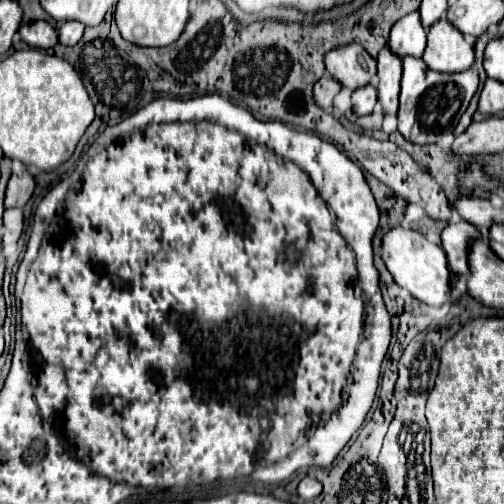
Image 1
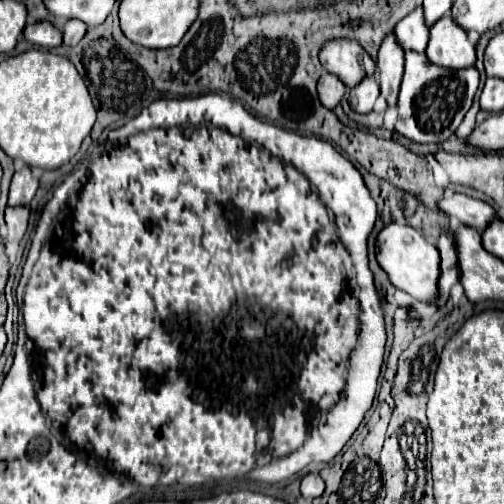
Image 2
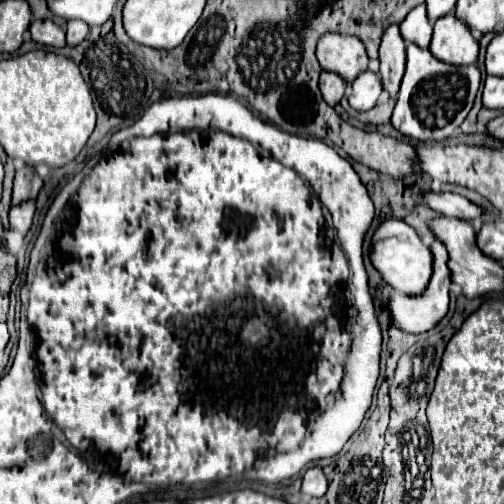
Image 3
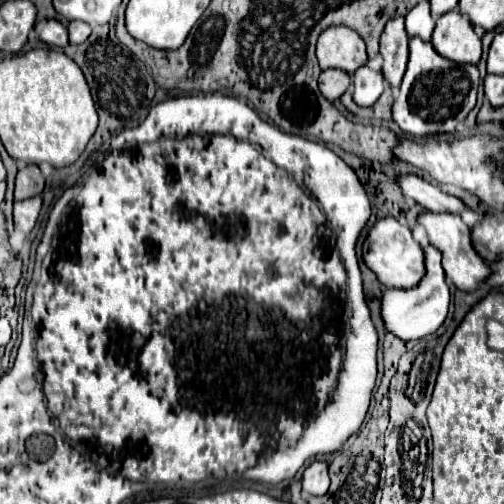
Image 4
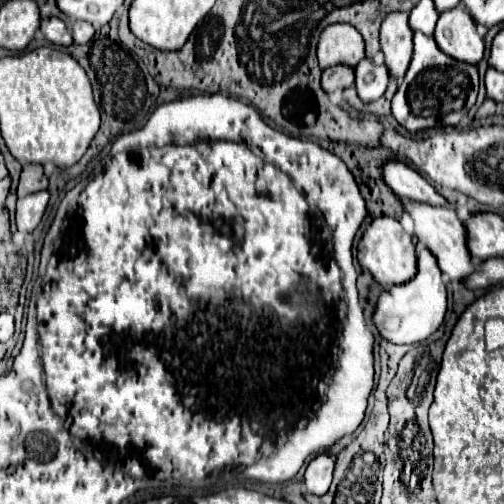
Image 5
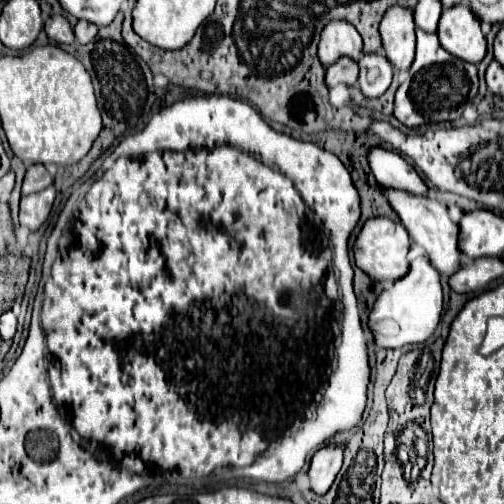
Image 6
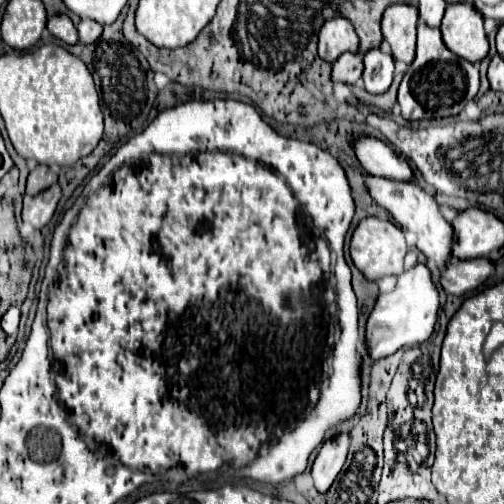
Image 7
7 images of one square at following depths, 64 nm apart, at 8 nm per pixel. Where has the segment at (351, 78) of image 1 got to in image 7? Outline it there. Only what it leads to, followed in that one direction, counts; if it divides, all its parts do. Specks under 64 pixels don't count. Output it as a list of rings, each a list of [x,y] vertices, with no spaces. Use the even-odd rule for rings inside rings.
[[[338,16],[334,20],[326,20],[320,30],[318,56],[326,62],[334,62],[344,52],[360,52],[360,38],[354,32],[350,20]]]

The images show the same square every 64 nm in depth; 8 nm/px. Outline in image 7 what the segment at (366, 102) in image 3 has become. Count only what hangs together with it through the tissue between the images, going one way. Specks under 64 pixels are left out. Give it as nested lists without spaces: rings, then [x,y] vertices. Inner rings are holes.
[[[376,48],[364,54],[362,82],[366,92],[384,94],[392,84],[392,74],[394,74],[394,60],[388,52]]]

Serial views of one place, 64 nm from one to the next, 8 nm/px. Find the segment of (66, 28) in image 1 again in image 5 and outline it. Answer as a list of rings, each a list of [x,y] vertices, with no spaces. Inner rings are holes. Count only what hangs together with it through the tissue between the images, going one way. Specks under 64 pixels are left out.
[[[74,22],[72,26],[72,38],[74,44],[86,44],[94,36],[94,26],[88,22]]]

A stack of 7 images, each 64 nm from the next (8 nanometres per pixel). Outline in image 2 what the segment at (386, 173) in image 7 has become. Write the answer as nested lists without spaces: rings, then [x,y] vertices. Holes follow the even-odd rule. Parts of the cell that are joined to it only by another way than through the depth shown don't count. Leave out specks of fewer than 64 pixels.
[[[464,194],[444,196],[444,200],[440,202],[440,210],[448,216],[458,218],[462,224],[476,228],[478,232],[488,228],[488,224],[492,224],[492,220],[498,218],[498,212],[490,204]]]

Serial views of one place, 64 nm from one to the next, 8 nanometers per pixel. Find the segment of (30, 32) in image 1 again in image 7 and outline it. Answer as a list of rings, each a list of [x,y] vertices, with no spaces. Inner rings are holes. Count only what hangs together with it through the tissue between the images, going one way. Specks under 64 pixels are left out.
[[[58,14],[58,16],[52,16],[48,18],[48,24],[46,28],[50,30],[50,34],[66,44],[76,44],[78,42],[78,32],[72,24],[72,20],[66,16],[66,14]]]

